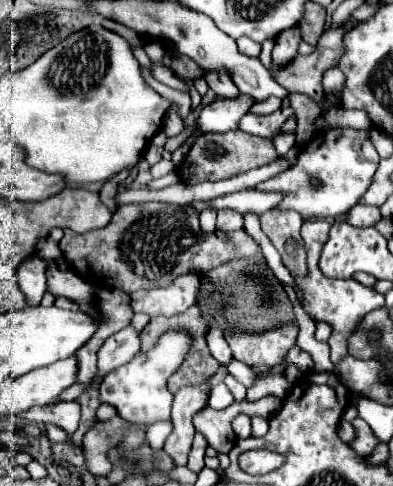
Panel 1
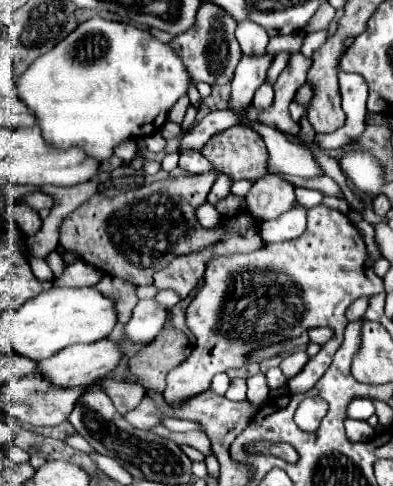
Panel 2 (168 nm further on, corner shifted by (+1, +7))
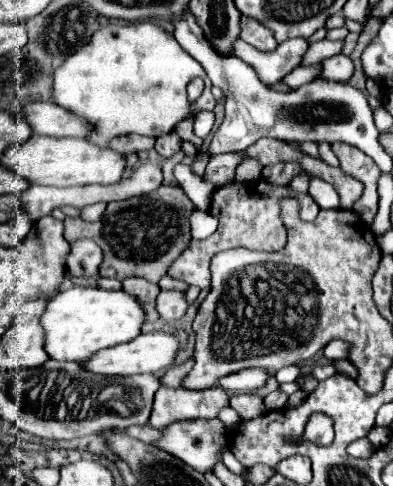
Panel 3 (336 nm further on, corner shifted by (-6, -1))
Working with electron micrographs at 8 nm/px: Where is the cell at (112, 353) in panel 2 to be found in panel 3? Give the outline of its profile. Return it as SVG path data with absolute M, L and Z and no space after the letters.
M152 332L152 334L140 334L136 340L130 340L128 344L116 344L112 348L102 348L100 352L92 354L90 360L82 362L84 368L92 374L102 376L130 376L130 374L144 374L144 372L158 372L162 368L168 368L174 360L174 354L178 350L178 340L172 338L166 332Z

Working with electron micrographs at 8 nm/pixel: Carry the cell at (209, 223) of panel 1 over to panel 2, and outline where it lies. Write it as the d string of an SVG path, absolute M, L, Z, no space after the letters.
M221 174L221 176L217 178L217 182L213 184L213 188L211 188L211 192L209 192L209 196L207 196L207 202L217 204L217 202L219 202L221 198L225 198L229 192L231 192L231 176Z

